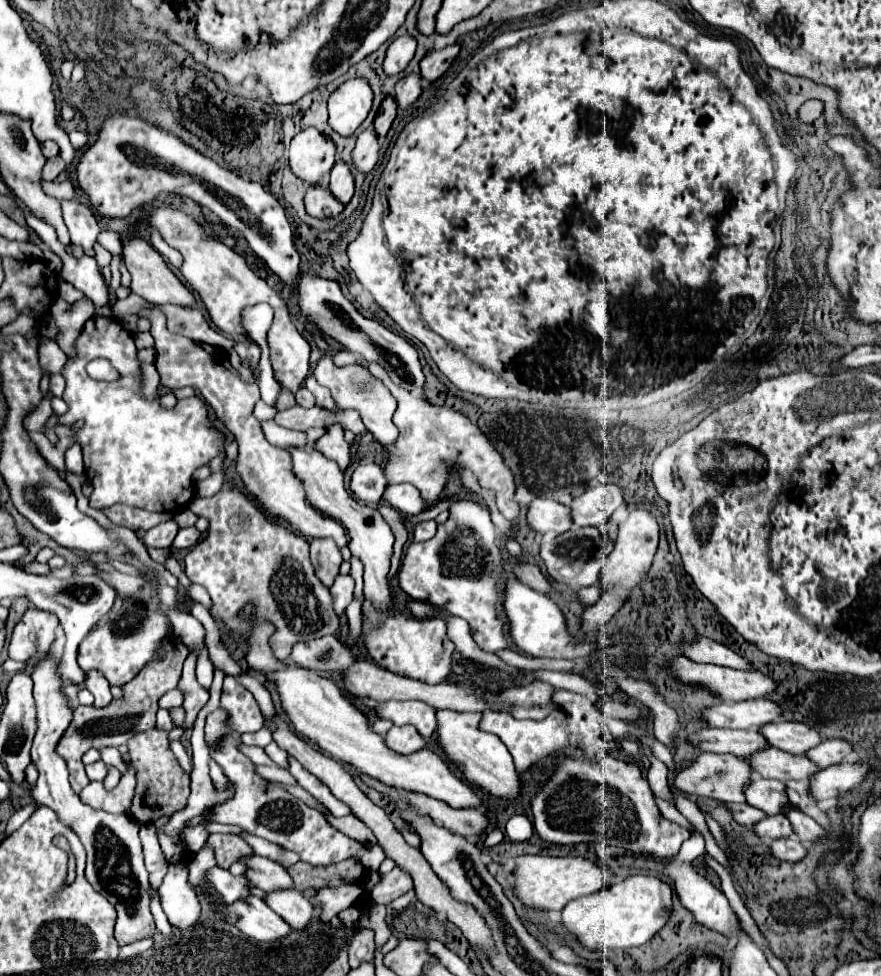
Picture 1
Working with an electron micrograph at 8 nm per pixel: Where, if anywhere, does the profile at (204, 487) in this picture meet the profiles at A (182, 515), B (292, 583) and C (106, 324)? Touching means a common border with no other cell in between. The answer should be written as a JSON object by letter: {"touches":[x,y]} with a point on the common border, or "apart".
{"A":"apart","B":{"touches":[213,494]},"C":{"touches":[215,457]}}

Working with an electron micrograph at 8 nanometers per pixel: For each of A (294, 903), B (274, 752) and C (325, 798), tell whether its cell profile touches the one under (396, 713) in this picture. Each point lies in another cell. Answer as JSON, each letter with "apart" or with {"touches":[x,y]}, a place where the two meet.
{"A":"apart","B":"apart","C":"apart"}

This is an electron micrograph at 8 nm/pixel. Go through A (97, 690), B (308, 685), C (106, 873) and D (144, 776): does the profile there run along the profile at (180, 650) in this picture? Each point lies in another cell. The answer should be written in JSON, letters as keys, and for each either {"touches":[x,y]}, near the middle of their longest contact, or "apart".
{"A":{"touches":[102,707]},"B":"apart","C":{"touches":[62,737]},"D":{"touches":[138,733]}}

